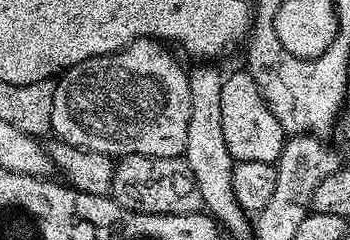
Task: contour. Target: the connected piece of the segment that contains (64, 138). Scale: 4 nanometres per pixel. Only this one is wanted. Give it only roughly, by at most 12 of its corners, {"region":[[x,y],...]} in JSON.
{"region":[[161,41],[68,69],[51,135],[180,156],[189,73]]}

